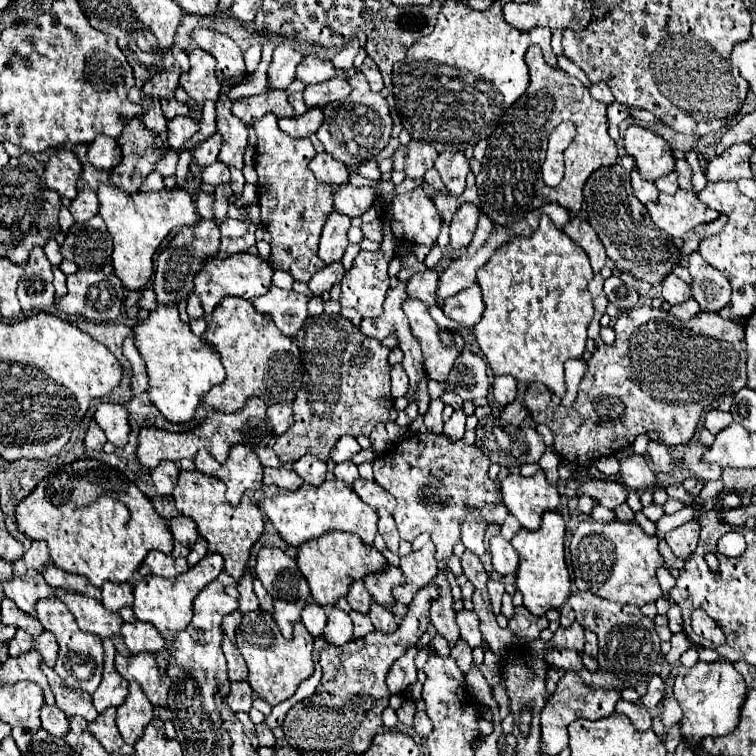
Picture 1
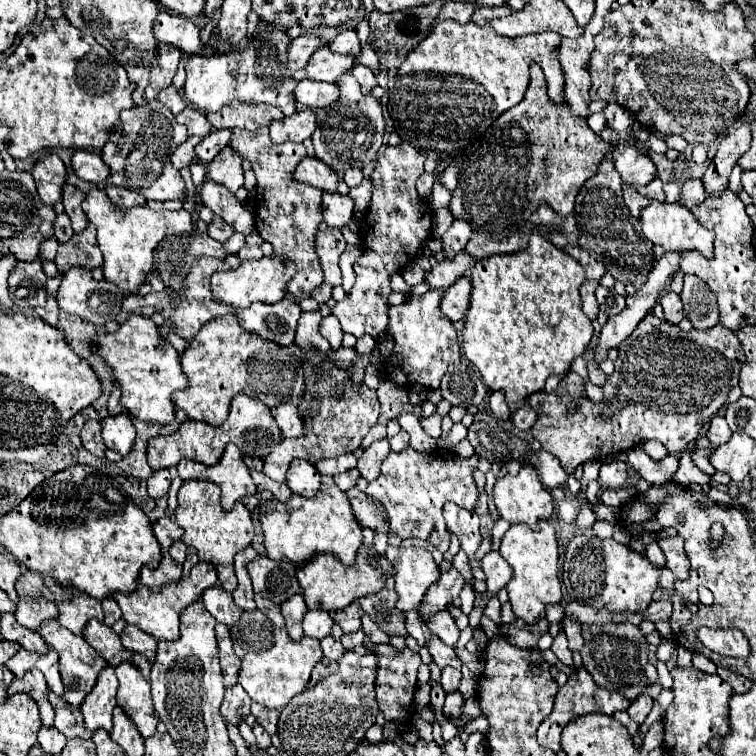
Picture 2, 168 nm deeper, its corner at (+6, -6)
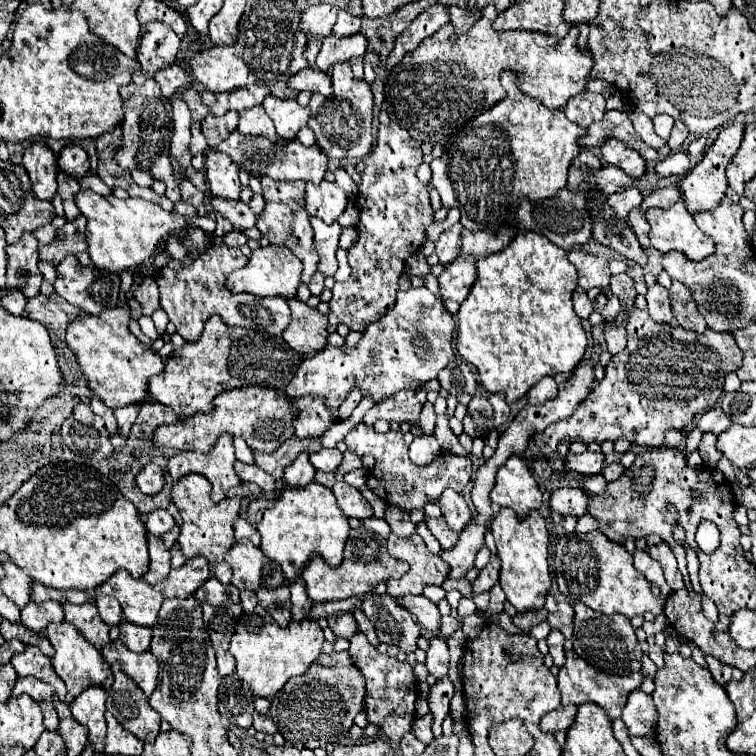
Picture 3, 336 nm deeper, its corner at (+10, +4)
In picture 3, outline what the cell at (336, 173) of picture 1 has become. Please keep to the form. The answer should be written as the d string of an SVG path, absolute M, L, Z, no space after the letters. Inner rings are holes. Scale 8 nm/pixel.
M233 131L225 141L221 141L217 149L227 153L239 167L245 167L249 175L269 175L275 181L305 179L305 181L317 183L325 177L325 171L327 171L325 153L321 153L321 149L317 149L315 145L313 147L301 145L297 139L289 141L289 145L285 147L285 153L281 153L281 149L277 149L277 145L269 145L265 137L243 137L241 133Z

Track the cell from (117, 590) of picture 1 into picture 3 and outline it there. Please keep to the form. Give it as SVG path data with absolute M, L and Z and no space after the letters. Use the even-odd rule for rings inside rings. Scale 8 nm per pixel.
M97 597L95 601L97 601L97 609L99 609L101 619L107 625L119 625L119 621L123 619L121 617L121 605L117 605L117 601L111 597Z

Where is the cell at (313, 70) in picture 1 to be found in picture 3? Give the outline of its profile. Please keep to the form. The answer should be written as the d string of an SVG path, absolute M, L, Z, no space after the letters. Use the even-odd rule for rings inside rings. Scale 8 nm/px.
M329 35L325 37L323 45L321 45L321 51L317 55L317 69L329 69L331 65L335 65L337 61L349 61L351 57L361 57L367 49L367 39L363 35L353 35L353 37L335 37L335 35Z

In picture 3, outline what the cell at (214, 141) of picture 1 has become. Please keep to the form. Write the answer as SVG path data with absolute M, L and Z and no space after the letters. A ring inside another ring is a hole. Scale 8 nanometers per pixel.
M225 113L221 117L207 115L201 121L201 133L205 135L209 149L217 149L217 145L229 137L229 133L237 127L237 117L239 113Z

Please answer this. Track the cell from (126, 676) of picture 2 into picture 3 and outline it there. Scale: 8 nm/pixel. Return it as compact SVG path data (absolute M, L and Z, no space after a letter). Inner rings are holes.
M119 663L111 665L111 671L115 683L107 697L107 711L111 711L115 719L141 741L153 741L159 733L159 713L149 705L147 695L135 685L135 681L121 671Z

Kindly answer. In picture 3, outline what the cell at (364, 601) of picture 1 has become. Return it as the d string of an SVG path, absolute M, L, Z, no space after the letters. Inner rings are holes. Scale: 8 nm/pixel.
M341 613L341 615L333 615L327 619L329 621L329 627L333 629L333 633L337 637L345 637L345 639L351 639L353 633L357 631L357 623L353 619L353 613Z

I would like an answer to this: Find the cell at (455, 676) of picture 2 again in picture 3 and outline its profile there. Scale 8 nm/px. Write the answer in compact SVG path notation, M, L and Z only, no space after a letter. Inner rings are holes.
M441 677L431 689L429 689L429 709L435 717L433 721L433 733L435 737L441 735L441 721L445 719L445 715L449 713L449 701L453 697L455 689L453 689L453 683L449 677Z

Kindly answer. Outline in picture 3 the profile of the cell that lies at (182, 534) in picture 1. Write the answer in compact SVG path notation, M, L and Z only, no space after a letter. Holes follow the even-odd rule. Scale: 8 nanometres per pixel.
M155 509L155 511L151 511L151 513L147 515L147 519L145 519L147 531L149 531L151 535L157 535L157 537L165 535L173 525L175 525L175 519L173 519L165 509Z

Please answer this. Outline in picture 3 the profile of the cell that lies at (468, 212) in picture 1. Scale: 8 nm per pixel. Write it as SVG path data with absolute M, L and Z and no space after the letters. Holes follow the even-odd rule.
M455 223L453 227L449 227L449 229L445 229L441 233L441 237L437 241L437 247L435 247L435 253L437 253L439 261L441 261L441 265L447 265L457 257L457 245L459 245L461 229L463 229L463 225Z

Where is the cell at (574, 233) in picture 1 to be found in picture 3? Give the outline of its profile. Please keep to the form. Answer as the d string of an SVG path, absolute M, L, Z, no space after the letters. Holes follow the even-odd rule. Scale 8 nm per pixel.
M569 251L569 263L577 267L579 275L579 287L583 291L589 291L593 287L607 287L609 285L609 265L605 257L591 255L585 251Z

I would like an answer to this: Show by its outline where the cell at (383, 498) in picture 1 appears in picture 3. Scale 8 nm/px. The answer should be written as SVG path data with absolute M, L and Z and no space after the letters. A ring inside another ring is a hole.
M337 481L333 485L333 493L337 497L337 503L339 503L341 511L347 517L357 517L357 519L369 519L369 517L373 517L373 509L371 509L369 501L361 495L359 489L347 485L345 481Z

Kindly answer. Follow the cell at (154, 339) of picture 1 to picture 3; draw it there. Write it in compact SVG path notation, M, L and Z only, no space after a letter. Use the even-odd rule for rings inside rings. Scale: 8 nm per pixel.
M115 307L101 315L77 317L67 329L67 345L77 355L89 387L93 387L101 401L111 409L145 403L151 397L149 379L165 371L165 359L159 351L141 345L129 331L129 307Z

